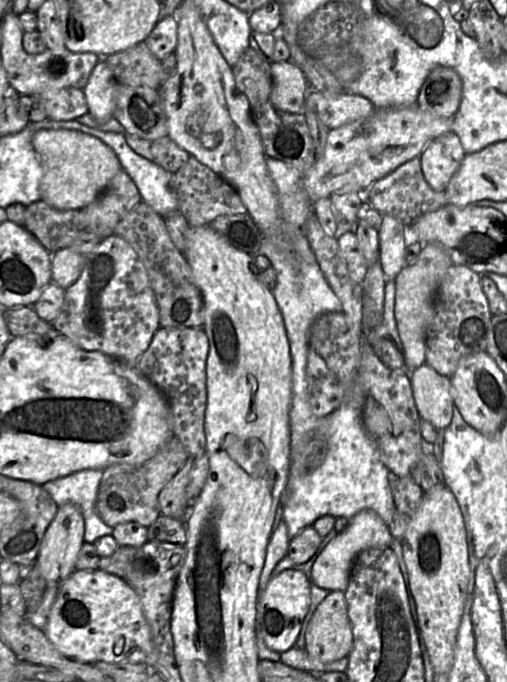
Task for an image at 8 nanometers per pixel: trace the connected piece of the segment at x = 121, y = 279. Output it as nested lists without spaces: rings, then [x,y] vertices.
[[[109,236],[85,256],[84,268],[69,288],[58,316],[52,321],[55,330],[85,350],[101,352],[127,365],[136,364],[160,328],[159,310],[147,272],[133,247],[120,236]]]

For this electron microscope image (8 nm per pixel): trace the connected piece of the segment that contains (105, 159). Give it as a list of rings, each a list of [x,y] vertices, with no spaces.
[[[41,129],[33,136],[33,146],[43,168],[41,199],[58,210],[80,210],[105,191],[121,169],[118,157],[102,140],[69,129]]]

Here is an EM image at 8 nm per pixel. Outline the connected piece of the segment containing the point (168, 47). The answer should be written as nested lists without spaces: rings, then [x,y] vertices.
[[[164,14],[155,25],[145,43],[159,60],[175,52],[178,42],[178,20],[175,14]]]

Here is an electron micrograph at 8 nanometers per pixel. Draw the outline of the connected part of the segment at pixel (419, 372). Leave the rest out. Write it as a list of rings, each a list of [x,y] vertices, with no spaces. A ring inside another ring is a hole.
[[[427,364],[412,370],[413,395],[420,417],[437,429],[447,428],[452,420],[454,399],[451,379]]]

